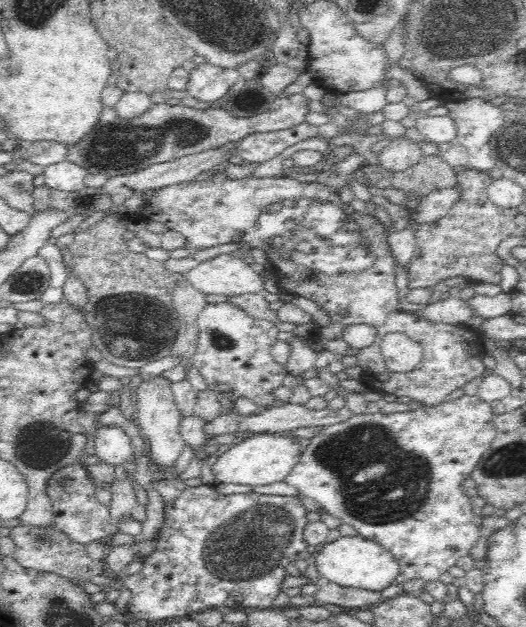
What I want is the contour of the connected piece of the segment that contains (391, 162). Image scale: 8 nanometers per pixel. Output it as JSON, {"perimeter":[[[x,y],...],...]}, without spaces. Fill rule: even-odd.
{"perimeter":[[[405,138],[391,141],[377,153],[377,158],[382,169],[398,173],[416,165],[421,160],[422,154],[416,142]]]}

